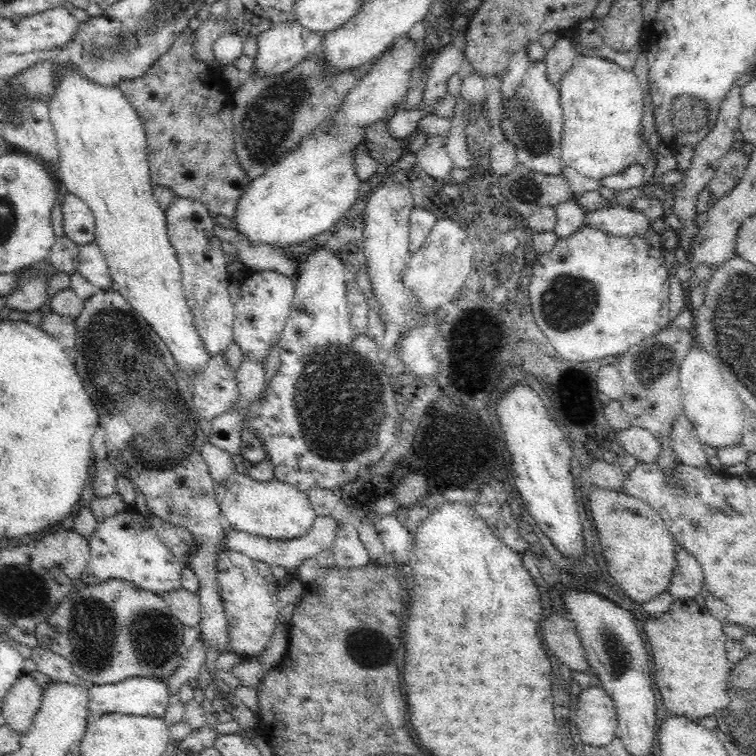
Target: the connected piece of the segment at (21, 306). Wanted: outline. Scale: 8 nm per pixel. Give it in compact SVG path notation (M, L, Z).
M22 273L17 287L7 296L5 304L25 313L40 309L48 303L48 281L42 275Z

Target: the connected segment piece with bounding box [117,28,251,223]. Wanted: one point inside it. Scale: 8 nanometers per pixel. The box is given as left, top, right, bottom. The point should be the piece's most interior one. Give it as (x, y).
(187, 114)

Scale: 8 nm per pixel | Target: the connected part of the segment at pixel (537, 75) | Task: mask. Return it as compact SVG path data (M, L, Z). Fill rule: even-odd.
M543 60L532 62L519 86L516 86L514 96L508 100L503 99L502 104L506 105L505 111L500 113L503 135L516 147L519 162L536 172L550 176L561 174L564 165L561 157L564 116L559 87L548 80Z

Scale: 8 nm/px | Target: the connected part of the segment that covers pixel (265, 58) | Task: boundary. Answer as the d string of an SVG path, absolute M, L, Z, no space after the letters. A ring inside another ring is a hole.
M296 20L276 24L257 37L258 50L253 68L260 77L279 76L298 61L320 52L324 36L304 29Z

